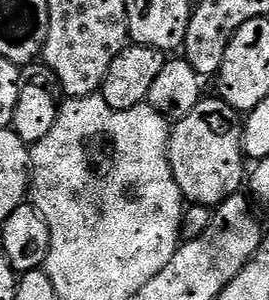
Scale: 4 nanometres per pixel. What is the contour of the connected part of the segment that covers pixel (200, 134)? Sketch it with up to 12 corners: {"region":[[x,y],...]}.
{"region":[[205,96],[171,126],[185,202],[215,207],[246,181],[241,114]]}

